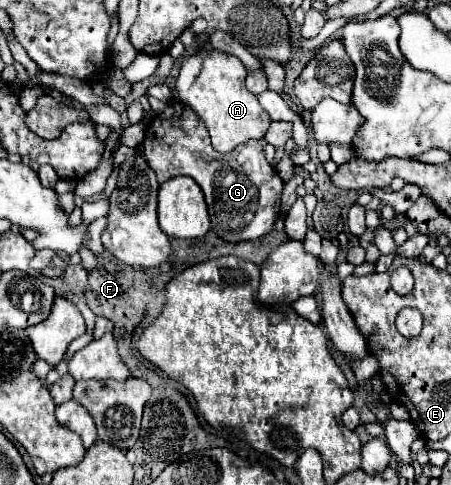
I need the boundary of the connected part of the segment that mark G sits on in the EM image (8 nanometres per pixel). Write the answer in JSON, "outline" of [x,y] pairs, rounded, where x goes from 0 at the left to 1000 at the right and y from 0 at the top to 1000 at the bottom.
{"outline":[[[399,204],[373,208],[368,225],[324,262],[315,291],[319,320],[333,344],[341,344],[355,377],[395,361],[417,361],[443,381],[461,419],[475,480],[510,501],[563,497],[599,480],[621,439],[630,373],[590,332],[585,299],[590,287],[563,287],[554,295],[537,295],[537,303],[523,303],[514,315],[475,311],[466,282],[457,278],[457,262],[439,254],[430,229],[421,229],[421,221]]]}

